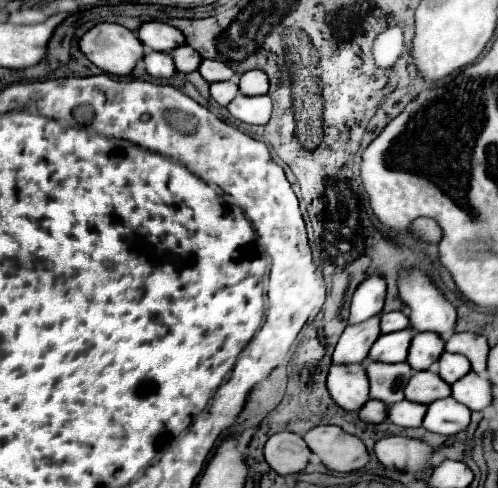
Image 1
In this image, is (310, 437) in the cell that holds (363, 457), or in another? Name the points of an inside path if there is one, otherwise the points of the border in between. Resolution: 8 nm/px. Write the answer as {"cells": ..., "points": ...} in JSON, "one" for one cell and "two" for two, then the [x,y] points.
{"cells":"one","points":[[345,450]]}

